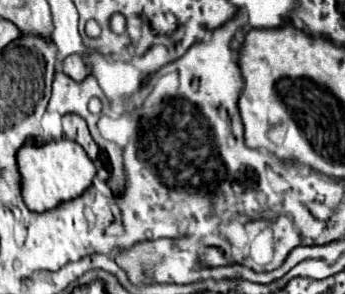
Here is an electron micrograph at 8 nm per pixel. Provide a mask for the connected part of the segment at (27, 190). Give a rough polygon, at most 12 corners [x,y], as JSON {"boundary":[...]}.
{"boundary":[[71,139],[17,153],[31,211],[79,197],[97,169]]}

